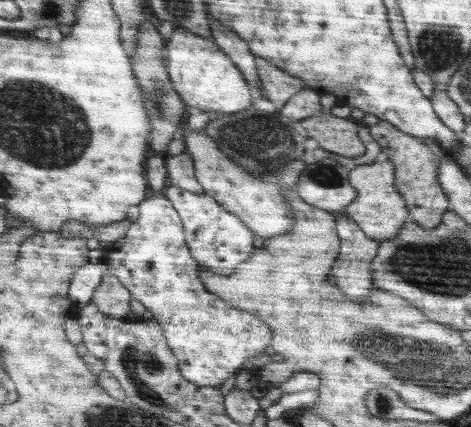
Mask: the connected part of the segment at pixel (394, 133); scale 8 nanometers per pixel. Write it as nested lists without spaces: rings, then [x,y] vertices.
[[[379,120],[375,125],[370,125],[369,129],[372,129],[373,137],[381,145],[384,158],[394,165],[397,189],[410,207],[410,214],[413,214],[411,221],[426,230],[437,227],[447,209],[448,195],[438,180],[438,169],[442,163],[439,159],[443,157],[443,151],[439,151],[439,155],[433,155],[433,151],[425,143],[421,143],[411,134],[407,135],[388,121]]]

